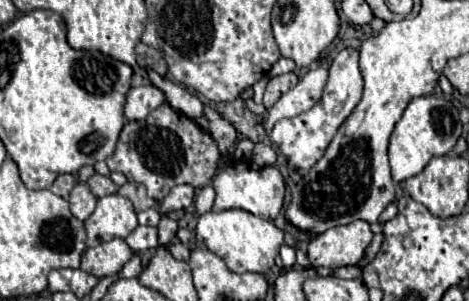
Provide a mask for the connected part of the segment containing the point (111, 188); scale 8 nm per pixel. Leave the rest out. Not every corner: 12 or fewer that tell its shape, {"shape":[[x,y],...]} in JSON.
{"shape":[[99,173],[87,181],[95,197],[117,193],[109,177]]}

